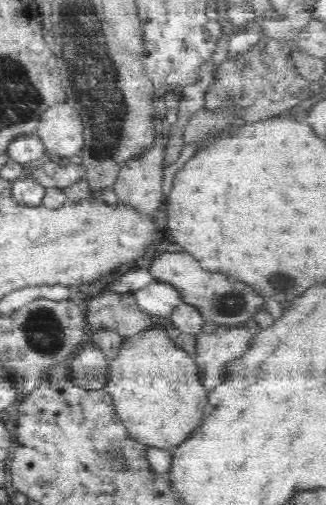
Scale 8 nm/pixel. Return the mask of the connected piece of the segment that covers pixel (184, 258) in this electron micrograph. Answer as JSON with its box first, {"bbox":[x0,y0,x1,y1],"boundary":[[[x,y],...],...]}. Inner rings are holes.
{"bbox":[146,253,262,326],"boundary":[[[161,253],[146,263],[154,281],[172,286],[182,302],[193,305],[205,320],[213,320],[220,326],[232,326],[244,323],[253,317],[262,307],[262,297],[256,295],[246,283],[238,283],[222,273],[206,271],[190,253]]]}

